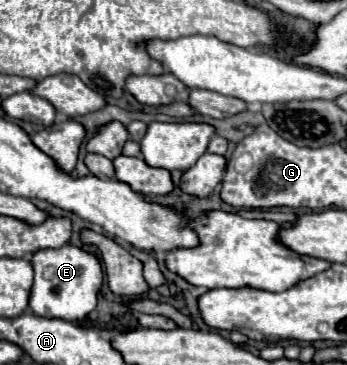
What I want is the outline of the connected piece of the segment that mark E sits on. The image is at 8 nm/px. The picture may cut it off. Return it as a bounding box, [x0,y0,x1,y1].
[30,245,102,323]

